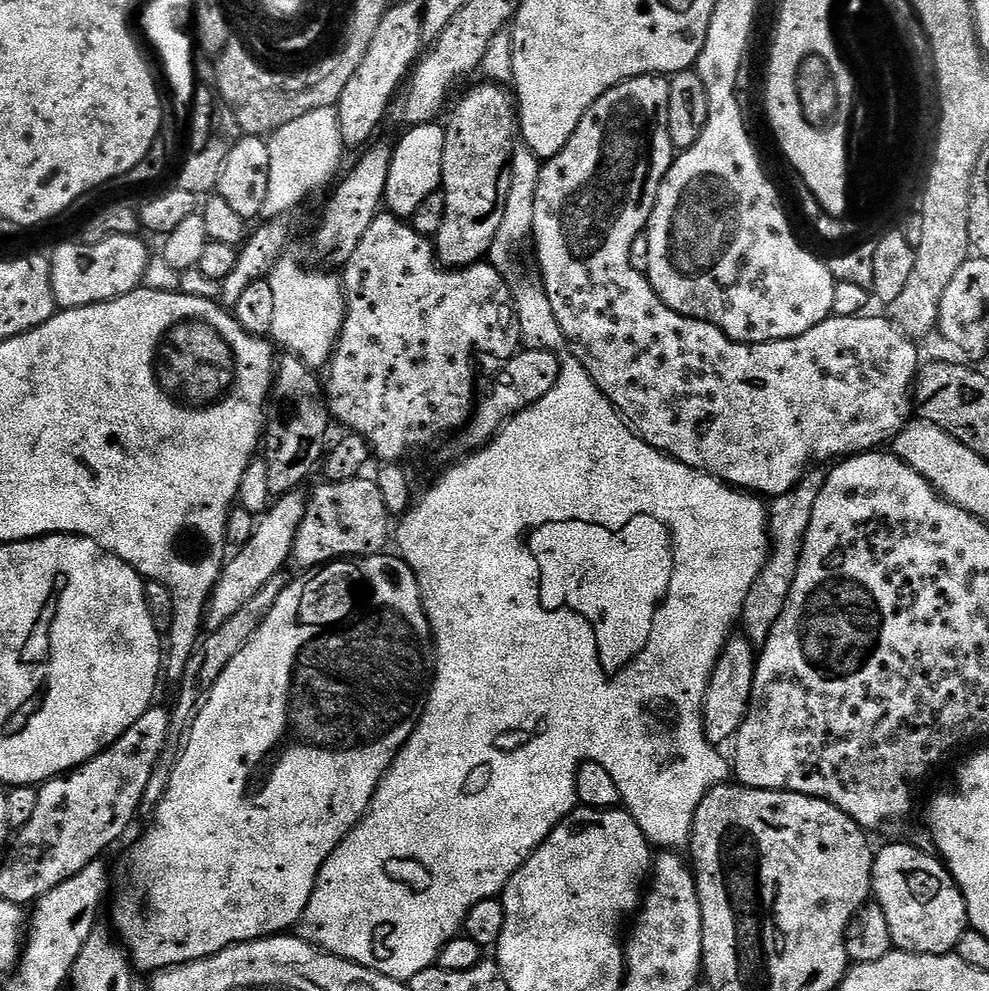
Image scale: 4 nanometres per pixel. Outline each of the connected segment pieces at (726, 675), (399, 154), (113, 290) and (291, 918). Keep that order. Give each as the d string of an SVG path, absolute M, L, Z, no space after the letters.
M733 635L724 647L716 671L708 683L708 693L704 695L704 736L711 744L724 746L740 731L752 701L757 659L757 649L743 635Z
M439 123L418 124L407 129L408 133L392 148L390 174L386 178L384 204L387 211L401 218L410 218L430 194L442 184L442 150L444 149L444 128Z
M139 235L115 236L106 238L106 242L97 244L60 244L56 253L51 253L50 263L52 265L52 289L57 305L65 308L85 308L91 304L101 304L107 300L115 300L121 296L129 296L137 288L145 283L144 275L148 272L148 248L140 241Z
M396 554L388 555L334 560L331 564L323 565L315 574L301 575L304 576L301 580L293 579L284 587L278 602L274 602L268 616L258 626L254 638L242 646L242 651L230 661L226 670L222 670L218 682L212 685L208 700L186 737L184 752L172 768L170 786L162 802L154 809L153 816L156 817L152 825L133 846L124 869L114 876L111 923L139 971L141 968L147 974L155 974L191 960L210 958L235 944L287 933L304 919L304 911L314 894L318 874L326 858L334 854L338 845L366 815L376 787L388 773L388 767L400 753L400 748L416 729L417 709L400 708L404 704L404 695L414 691L416 684L422 683L424 679L427 681L436 670L436 641L420 597L420 581L403 558Z

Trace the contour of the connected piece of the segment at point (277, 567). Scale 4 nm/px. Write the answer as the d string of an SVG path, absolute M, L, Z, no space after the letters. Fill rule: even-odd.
M303 491L288 492L285 496L279 497L269 507L263 516L259 517L254 538L246 542L246 546L235 549L236 557L229 559L225 563L224 569L220 571L218 582L212 591L212 598L206 613L206 624L209 629L222 626L224 622L234 618L270 578L281 575L285 571L284 567L292 560L292 551L298 538L298 530L308 513L307 495L303 496Z

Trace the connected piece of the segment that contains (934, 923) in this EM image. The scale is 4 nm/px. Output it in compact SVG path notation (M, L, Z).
M888 844L881 852L879 849L872 862L872 896L875 903L882 906L882 914L886 914L890 938L899 951L946 956L955 953L958 938L969 931L968 907L952 873L929 852L923 852L912 844Z

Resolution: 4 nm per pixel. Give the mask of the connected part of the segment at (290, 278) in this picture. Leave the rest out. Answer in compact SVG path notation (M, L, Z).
M281 258L272 268L272 273L266 278L271 292L274 294L274 326L270 336L285 353L297 356L306 366L313 370L320 370L331 361L336 350L336 343L340 341L340 331L344 325L344 286L339 275L331 276L331 271L307 272L296 260Z

